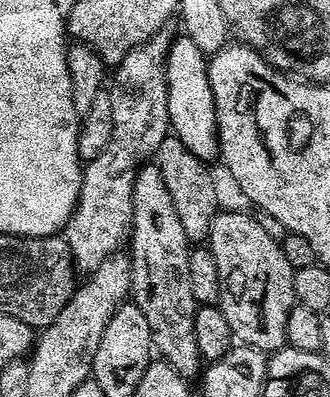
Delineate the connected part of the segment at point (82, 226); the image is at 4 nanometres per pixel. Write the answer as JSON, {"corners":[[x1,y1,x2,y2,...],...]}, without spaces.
{"corners":[[167,28,159,29,146,44,141,45,140,48,130,51,126,55,126,59,122,59,120,64,115,66,113,75,110,77,110,103,114,107,114,131,112,132,112,138,110,143,106,147,106,151,102,151,102,155,98,155,98,159,87,162,83,166,82,176,80,179,80,194,76,200,76,209,72,212,72,217,68,220,68,224,64,226,62,230,62,235,68,240,68,246,72,252,72,263,76,266,77,270,80,271,91,271,103,263,110,254,117,252,121,248,120,245,125,244,126,238,129,236,132,227,132,196,134,195,134,179,136,178,136,170,140,168,141,165,145,164,155,154,157,147,162,143,164,137,169,136,170,126,168,123,168,84,166,83,166,59,168,58,168,49,172,46,174,37,173,34,168,34,169,30]]}

